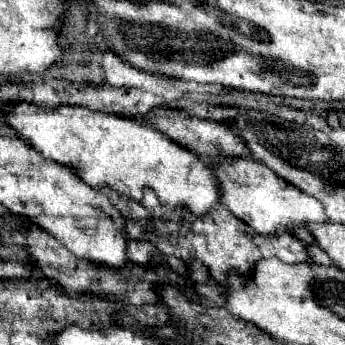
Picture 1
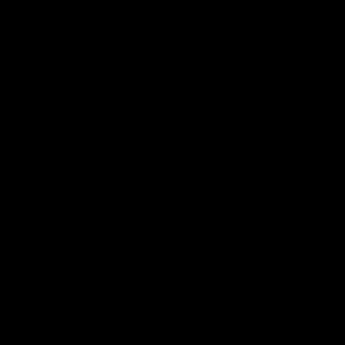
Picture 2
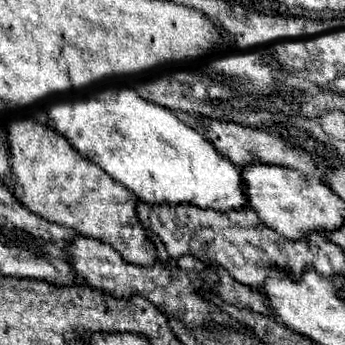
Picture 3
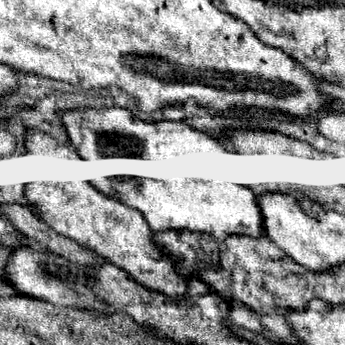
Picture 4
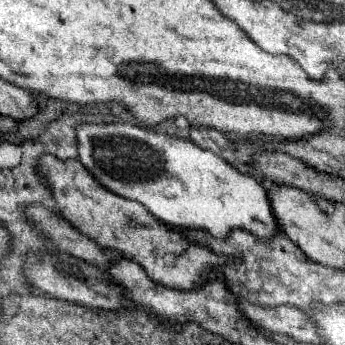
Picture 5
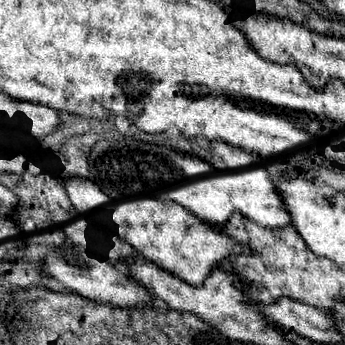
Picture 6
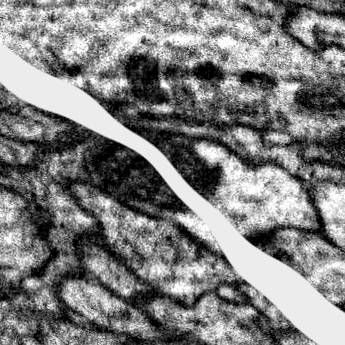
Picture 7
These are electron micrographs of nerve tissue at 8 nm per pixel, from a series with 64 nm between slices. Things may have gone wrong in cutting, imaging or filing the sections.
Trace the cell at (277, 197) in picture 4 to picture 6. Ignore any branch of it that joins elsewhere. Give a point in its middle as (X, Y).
(335, 227)

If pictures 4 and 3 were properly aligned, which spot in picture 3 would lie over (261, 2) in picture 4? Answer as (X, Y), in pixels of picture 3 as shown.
(265, 23)

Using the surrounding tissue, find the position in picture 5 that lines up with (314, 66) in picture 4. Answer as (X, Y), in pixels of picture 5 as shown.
(315, 77)

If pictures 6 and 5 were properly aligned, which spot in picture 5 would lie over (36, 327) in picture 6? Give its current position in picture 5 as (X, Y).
(40, 339)

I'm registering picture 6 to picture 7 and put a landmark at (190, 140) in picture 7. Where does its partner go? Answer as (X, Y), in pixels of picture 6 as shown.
(186, 162)

